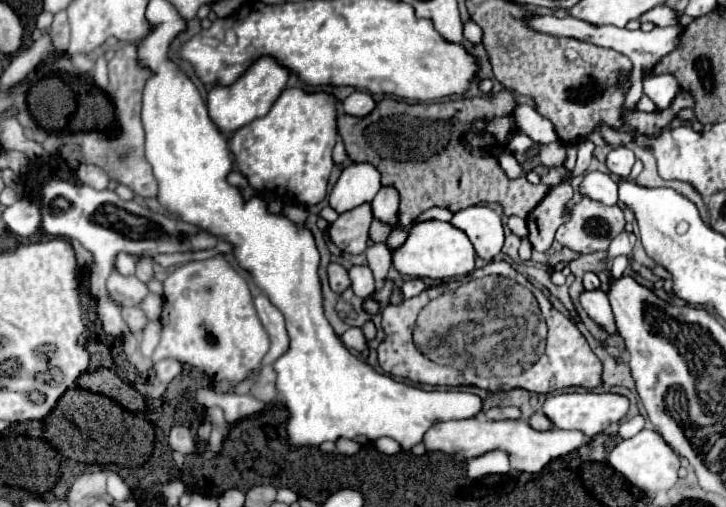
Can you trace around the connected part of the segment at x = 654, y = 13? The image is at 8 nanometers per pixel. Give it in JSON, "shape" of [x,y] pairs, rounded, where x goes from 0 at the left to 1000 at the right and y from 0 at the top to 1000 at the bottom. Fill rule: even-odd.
{"shape":[[[908,10],[908,14],[899,14],[897,22],[886,26],[880,34],[880,45],[888,45],[888,41],[897,41],[902,45],[905,53],[919,53],[919,49],[933,49],[933,26],[916,10]]]}

